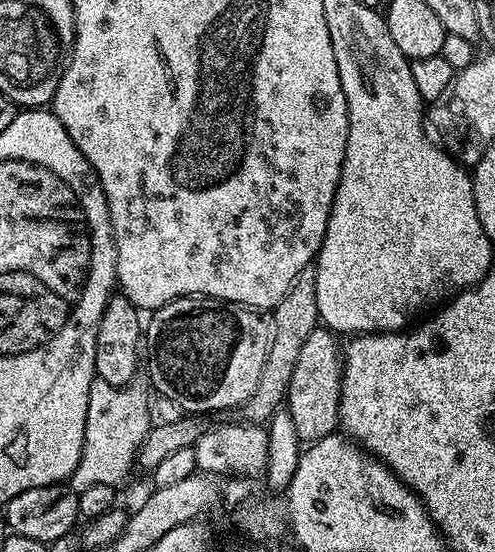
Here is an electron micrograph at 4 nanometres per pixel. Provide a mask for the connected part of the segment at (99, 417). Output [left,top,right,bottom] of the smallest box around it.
[68,377,152,493]

